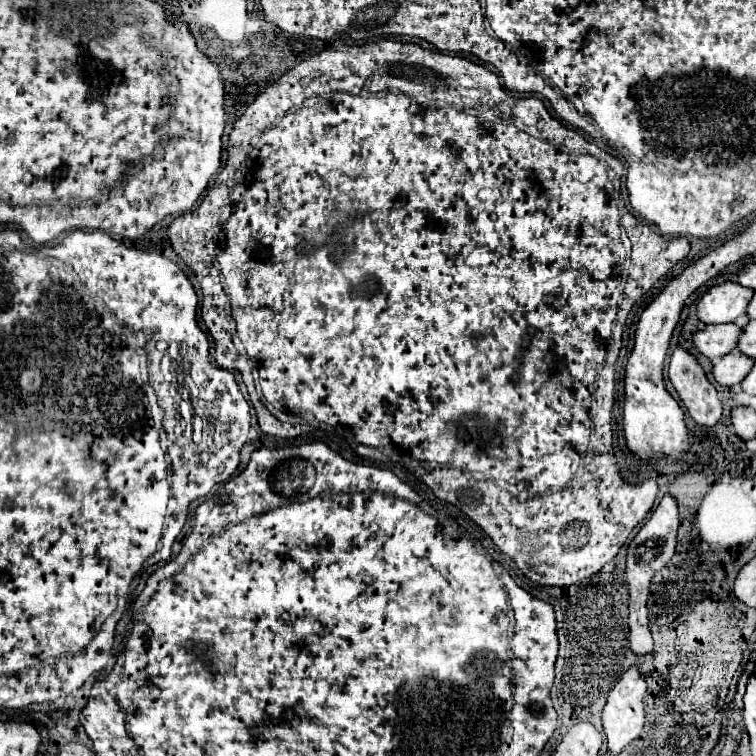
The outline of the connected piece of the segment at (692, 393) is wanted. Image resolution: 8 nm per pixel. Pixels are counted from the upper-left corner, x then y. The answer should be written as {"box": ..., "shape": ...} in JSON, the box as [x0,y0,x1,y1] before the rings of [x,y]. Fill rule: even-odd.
{"box":[669,346,723,426],"shape":[[[681,346],[673,350],[669,362],[669,380],[673,382],[689,416],[697,424],[715,426],[721,420],[723,404],[719,400],[719,392],[689,350]]]}

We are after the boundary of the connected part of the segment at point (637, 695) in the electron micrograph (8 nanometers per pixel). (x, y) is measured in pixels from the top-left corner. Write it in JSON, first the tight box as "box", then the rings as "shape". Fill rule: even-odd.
{"box":[603,664,647,754],"shape":[[[635,664],[621,676],[621,680],[609,692],[607,704],[603,708],[603,730],[605,730],[605,736],[607,736],[607,748],[613,754],[621,752],[629,742],[639,738],[639,734],[643,730],[643,724],[645,724],[645,712],[643,712],[645,690],[647,690],[645,680],[643,680],[643,676],[639,672],[639,666]]]}

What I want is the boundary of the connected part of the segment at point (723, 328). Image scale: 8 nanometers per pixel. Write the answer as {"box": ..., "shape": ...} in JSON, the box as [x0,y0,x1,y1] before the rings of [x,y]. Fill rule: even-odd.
{"box":[693,324,743,362],"shape":[[[709,324],[701,328],[693,340],[703,356],[717,362],[737,348],[737,338],[741,338],[741,334],[743,328],[737,324]]]}

